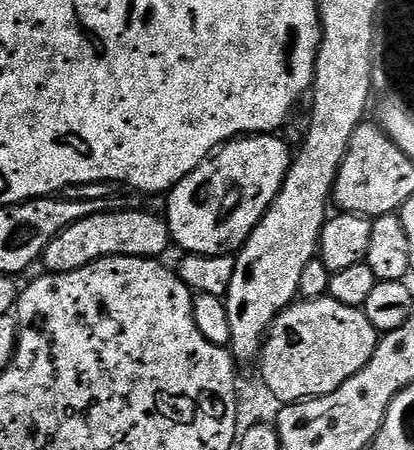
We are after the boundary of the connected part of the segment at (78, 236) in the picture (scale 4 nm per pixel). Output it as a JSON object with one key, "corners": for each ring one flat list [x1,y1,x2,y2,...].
{"corners":[[111,210,101,214,94,214,85,220,77,220,69,228,62,230,44,250,41,259,42,265,47,265,46,269,52,274,64,274,85,268,91,262,99,258,153,258,162,259,167,246,172,245,171,233,166,221,155,214,146,214,143,210]]}

